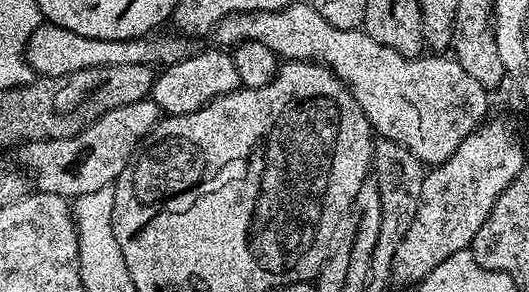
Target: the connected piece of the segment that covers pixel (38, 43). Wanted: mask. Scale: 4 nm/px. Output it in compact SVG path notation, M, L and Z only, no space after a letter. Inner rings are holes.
M43 22L37 29L31 34L29 39L29 45L25 48L25 59L28 60L30 66L33 68L34 73L38 77L43 76L70 76L75 74L79 70L87 70L88 68L106 68L107 66L127 66L128 64L147 64L150 66L168 66L174 64L175 62L183 62L188 56L193 55L195 51L194 41L188 36L183 36L180 34L172 34L173 36L157 36L161 34L150 34L148 36L136 36L133 40L104 40L103 38L83 38L83 34L75 34L75 30L67 30L63 26L55 26L48 22Z

